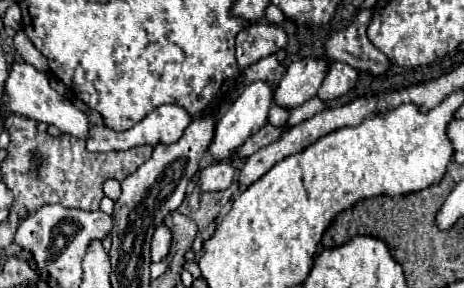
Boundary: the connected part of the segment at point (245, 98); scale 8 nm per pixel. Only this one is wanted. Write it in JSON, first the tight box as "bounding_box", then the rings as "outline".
{"bounding_box":[208,81,274,161],"outline":[[[254,81],[252,85],[248,85],[248,87],[238,95],[238,99],[236,99],[230,107],[224,109],[222,117],[220,117],[218,123],[216,123],[214,139],[212,139],[212,143],[210,143],[210,147],[208,147],[208,153],[210,153],[210,157],[212,157],[214,161],[226,161],[226,159],[230,159],[230,157],[236,153],[236,149],[242,147],[244,141],[246,141],[250,135],[258,133],[260,127],[266,125],[266,121],[268,121],[268,111],[270,111],[270,105],[272,105],[272,95],[274,95],[274,91],[270,89],[270,85],[268,85],[266,81]]]}

